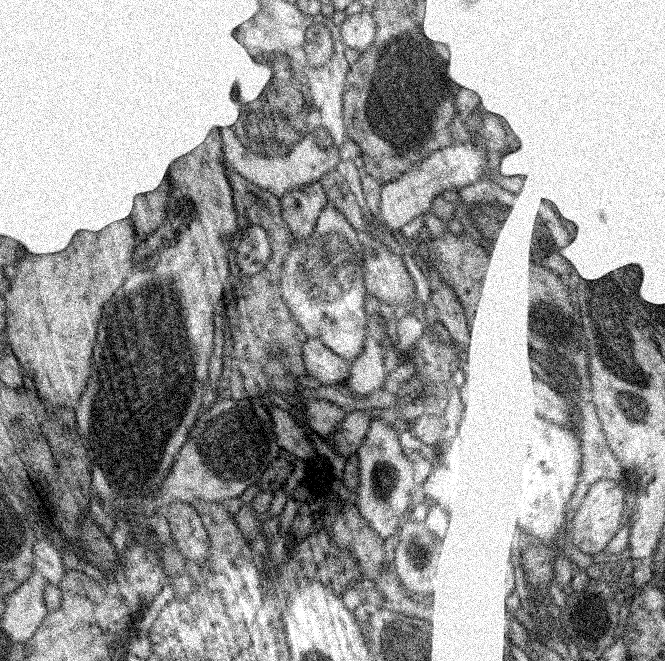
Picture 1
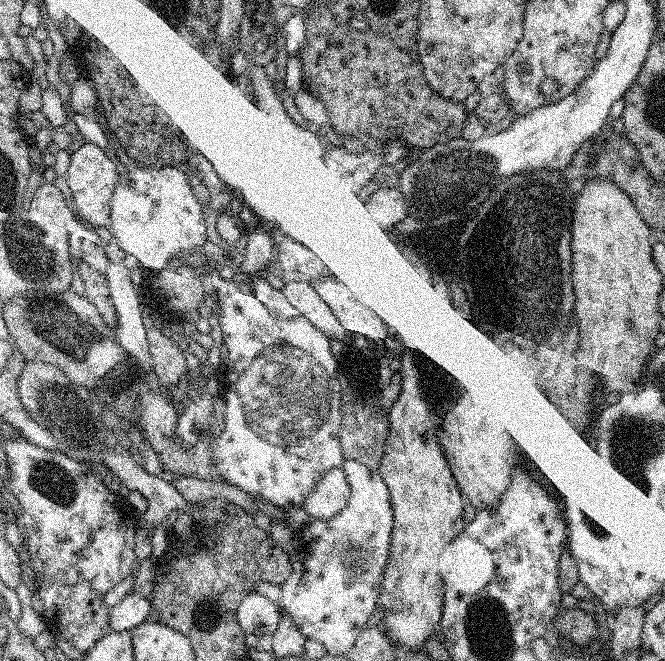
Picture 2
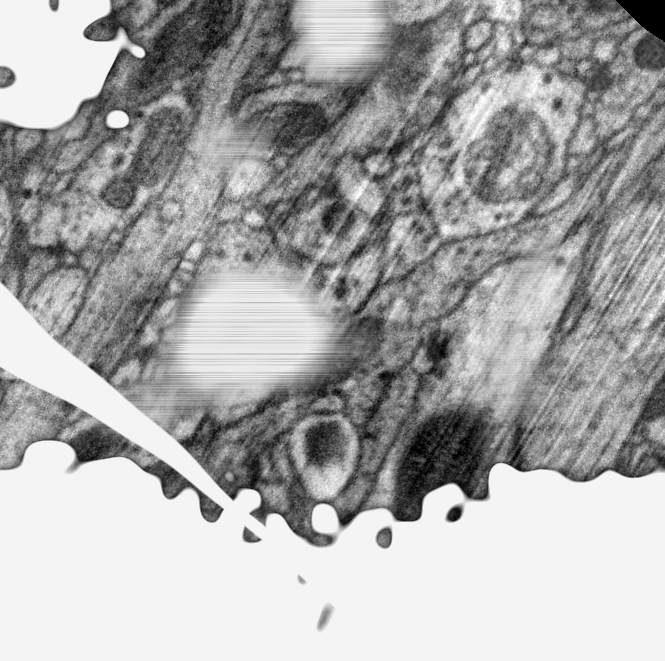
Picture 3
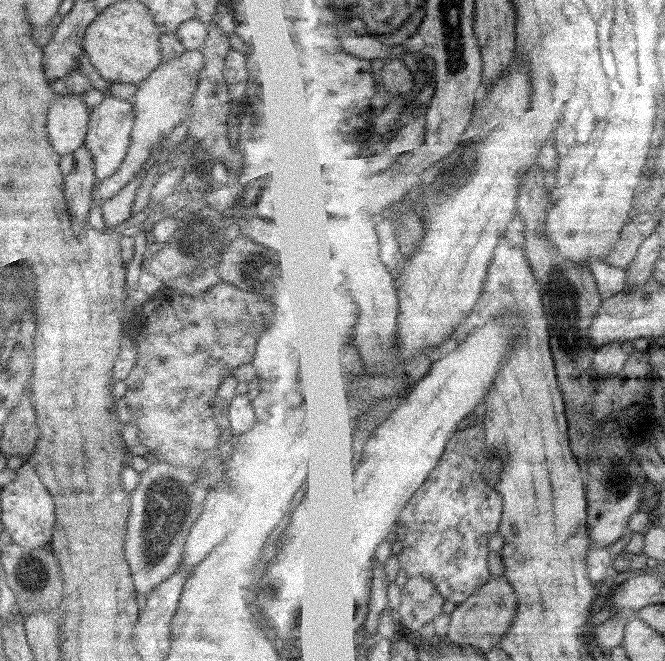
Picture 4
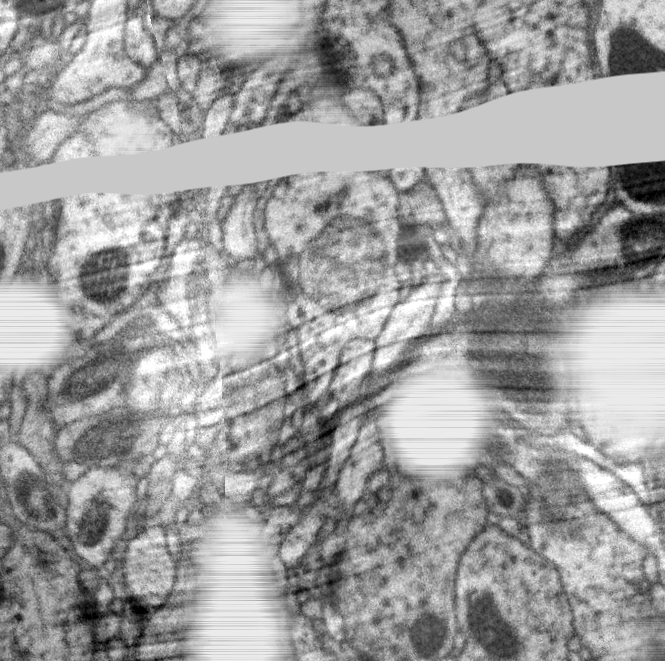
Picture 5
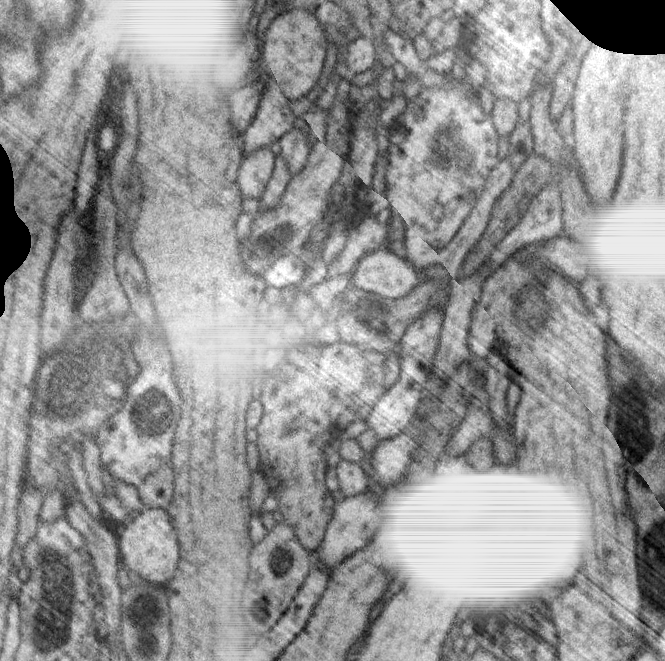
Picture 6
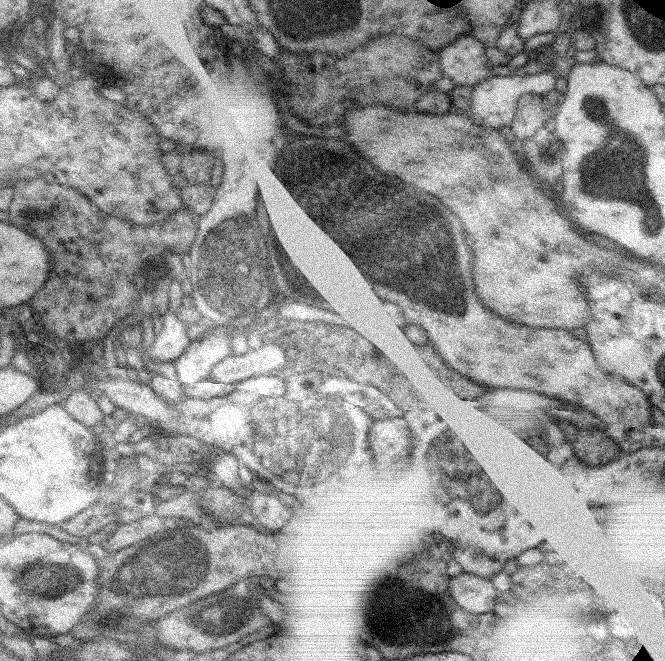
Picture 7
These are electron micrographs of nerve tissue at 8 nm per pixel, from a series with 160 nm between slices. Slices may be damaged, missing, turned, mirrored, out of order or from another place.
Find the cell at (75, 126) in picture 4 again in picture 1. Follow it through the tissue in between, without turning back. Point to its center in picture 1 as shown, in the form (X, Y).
(399, 201)

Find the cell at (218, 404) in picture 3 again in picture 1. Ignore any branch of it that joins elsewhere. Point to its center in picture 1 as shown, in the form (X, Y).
(323, 417)

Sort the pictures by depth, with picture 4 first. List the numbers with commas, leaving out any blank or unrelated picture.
4, 6, 3, 1, 7, 2, 5

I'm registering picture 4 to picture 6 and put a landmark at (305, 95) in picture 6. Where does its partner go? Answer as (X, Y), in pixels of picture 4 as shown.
(131, 81)

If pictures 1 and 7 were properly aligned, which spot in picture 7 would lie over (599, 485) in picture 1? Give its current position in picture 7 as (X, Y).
(9, 516)

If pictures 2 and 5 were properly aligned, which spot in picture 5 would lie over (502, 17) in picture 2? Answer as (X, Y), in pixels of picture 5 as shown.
(545, 600)

